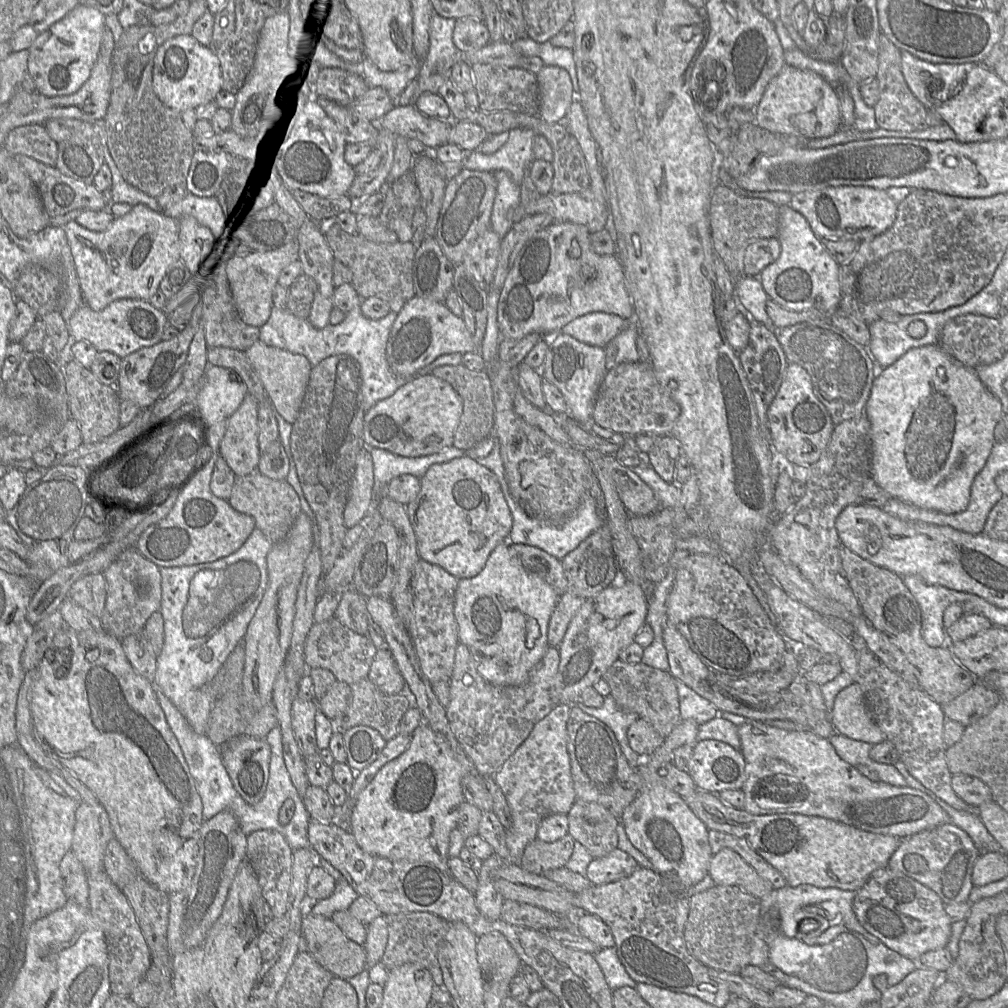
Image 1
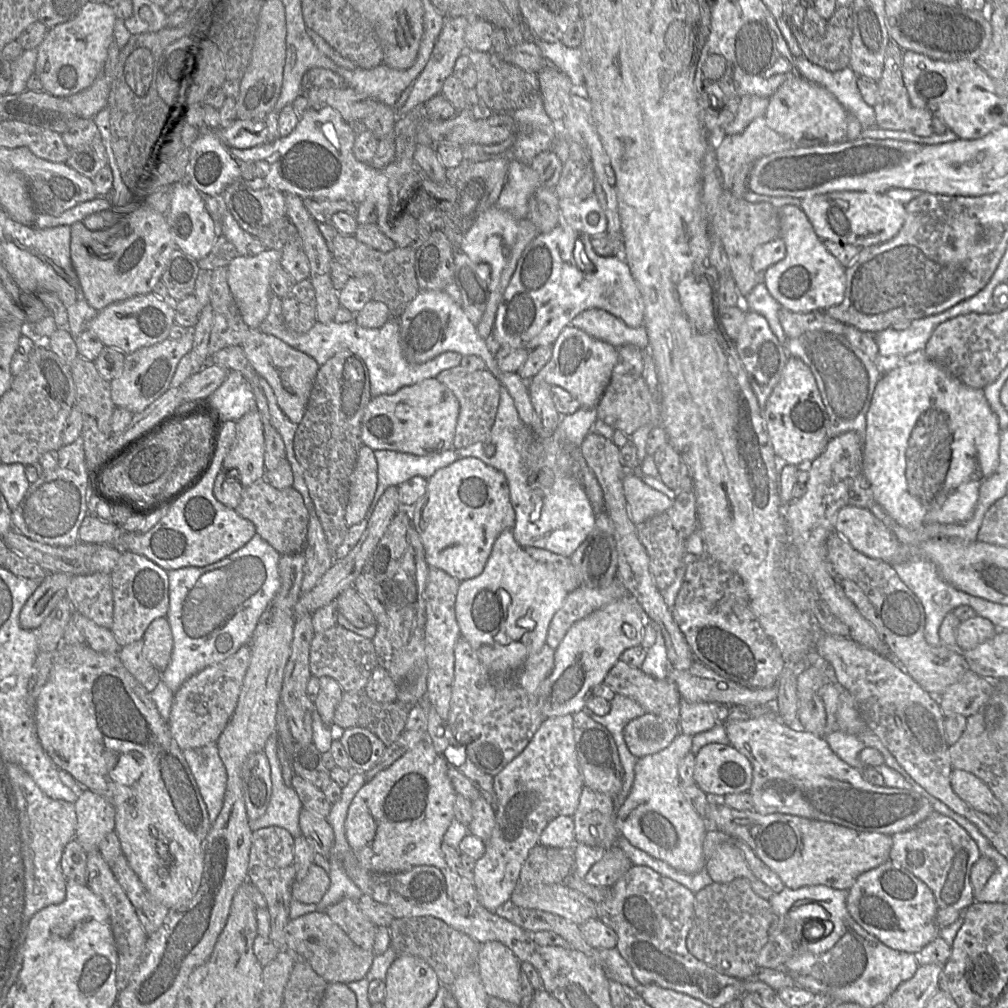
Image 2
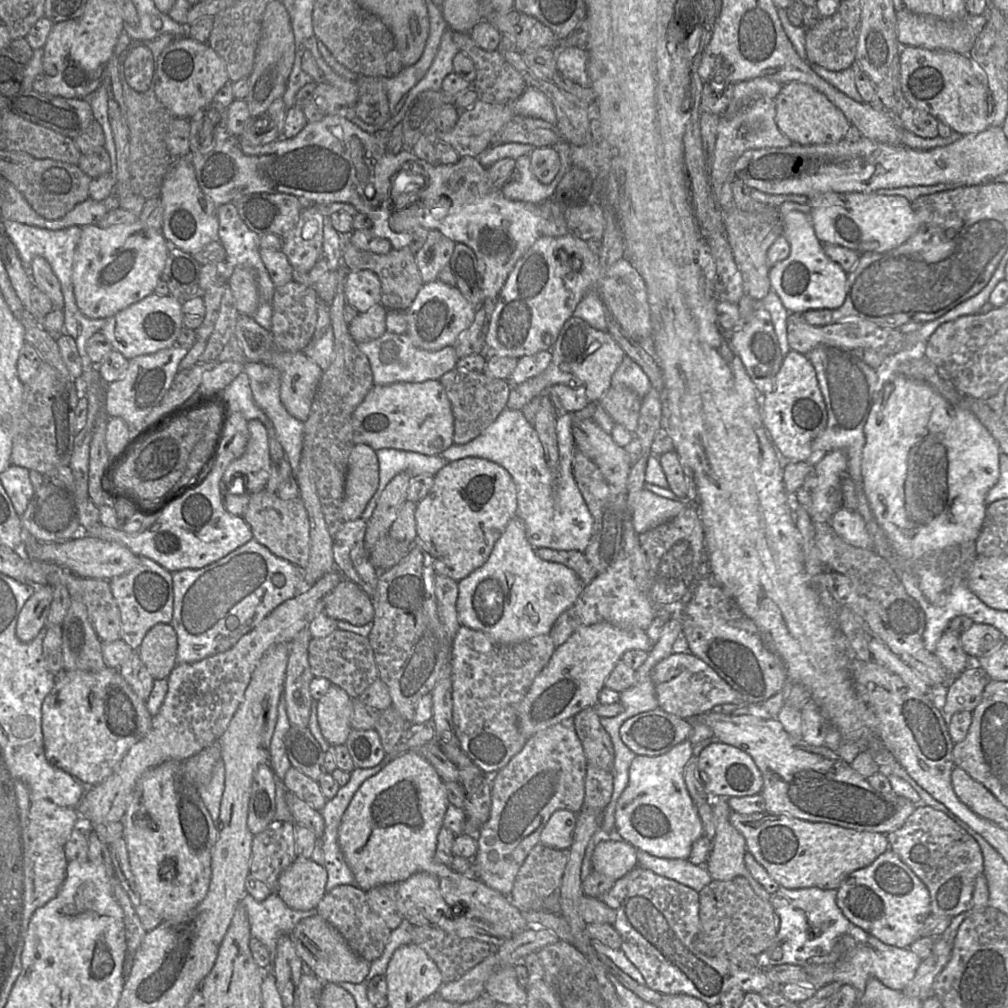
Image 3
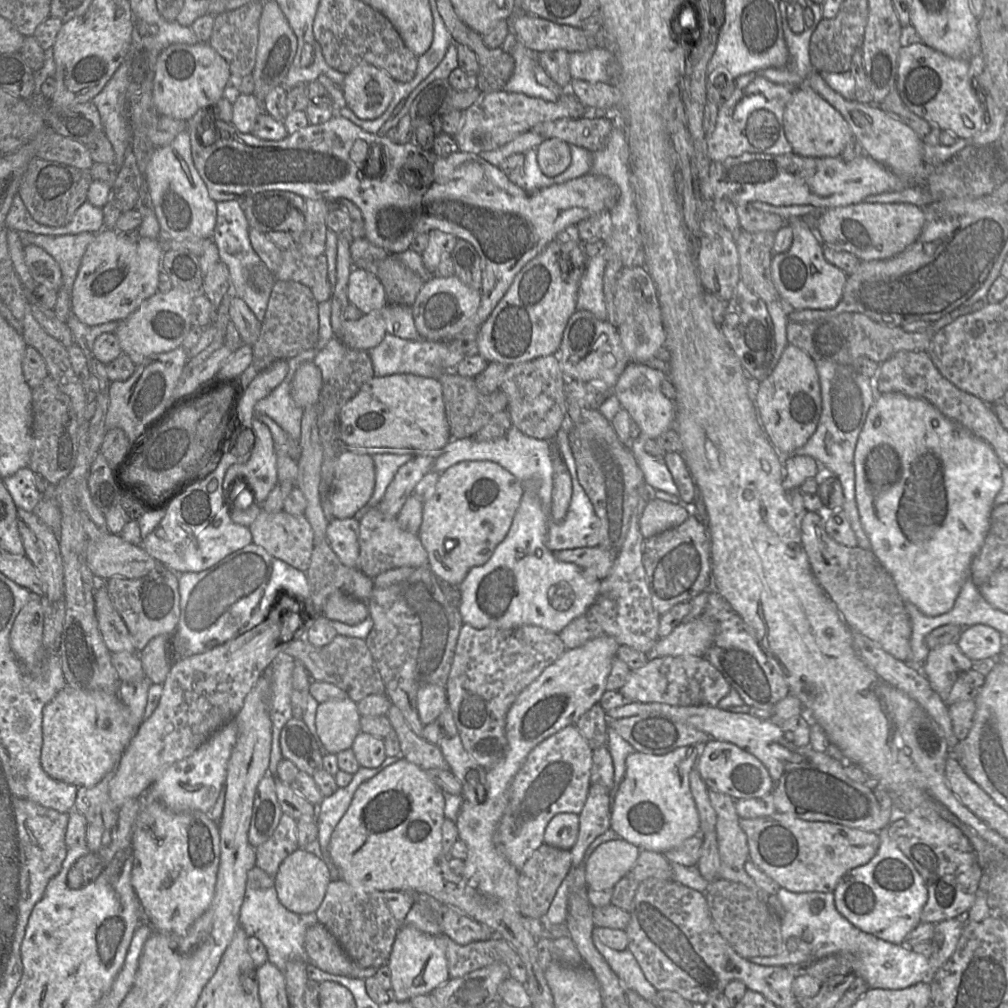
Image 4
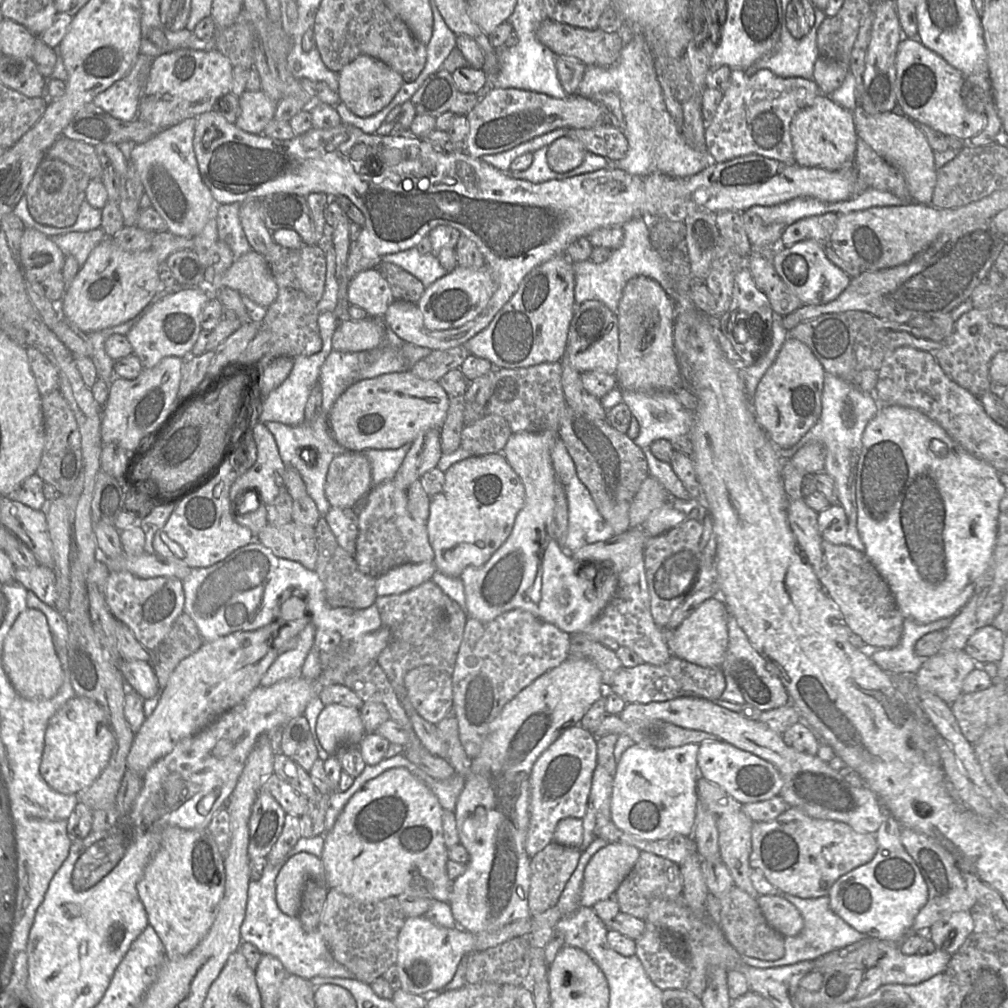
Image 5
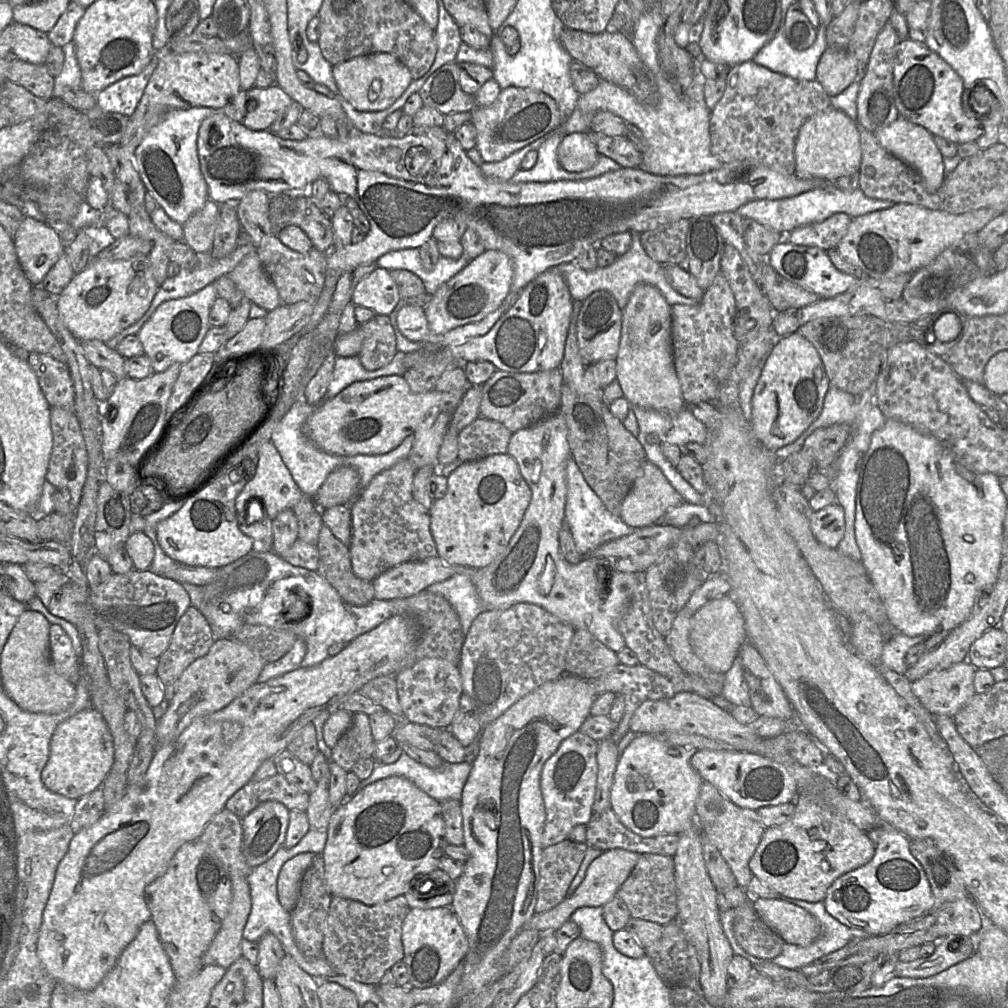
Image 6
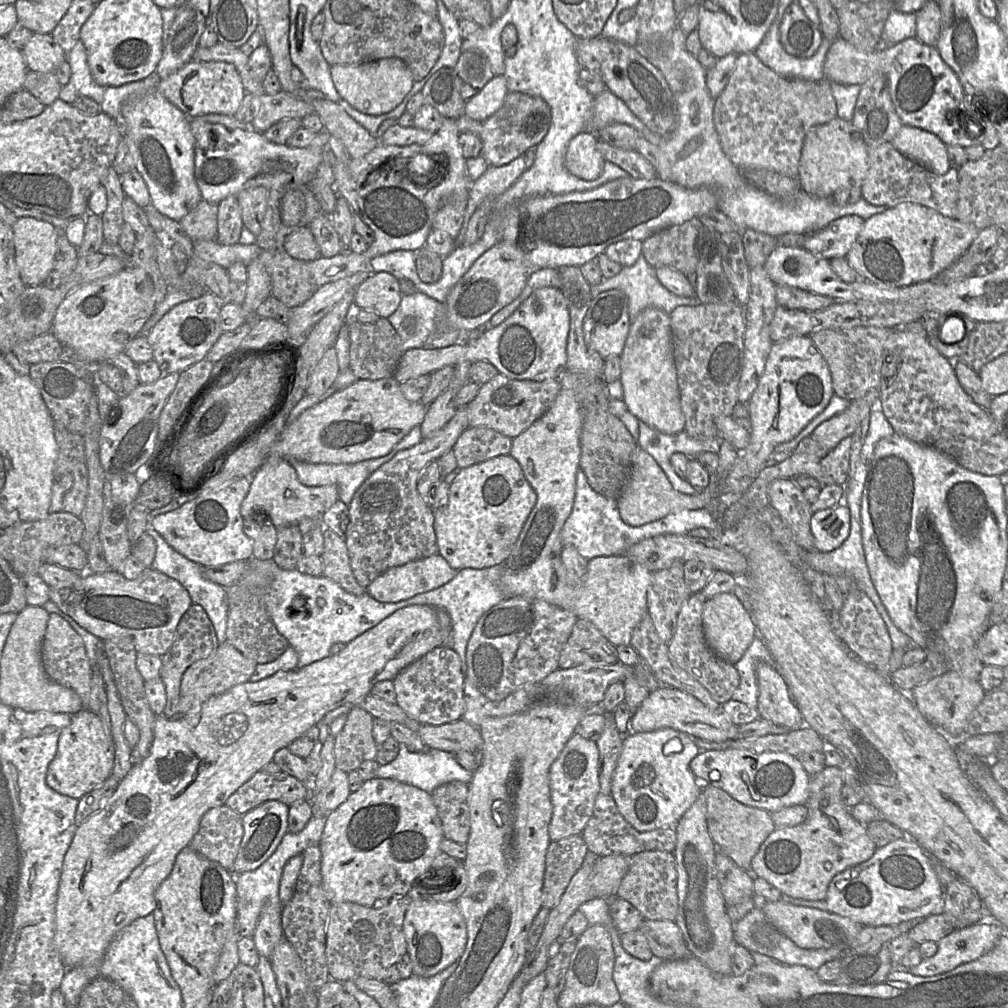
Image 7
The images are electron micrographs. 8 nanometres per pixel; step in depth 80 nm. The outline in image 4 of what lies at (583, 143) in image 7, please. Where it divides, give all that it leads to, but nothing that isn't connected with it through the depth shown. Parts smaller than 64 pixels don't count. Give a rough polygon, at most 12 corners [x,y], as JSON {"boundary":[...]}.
{"boundary":[[546,139],[535,150],[548,177],[571,163],[570,144]]}

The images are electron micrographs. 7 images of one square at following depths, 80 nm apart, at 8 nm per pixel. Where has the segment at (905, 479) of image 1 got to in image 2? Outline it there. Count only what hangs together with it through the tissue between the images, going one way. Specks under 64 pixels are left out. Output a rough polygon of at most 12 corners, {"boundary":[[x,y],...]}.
{"boundary":[[880,375],[862,475],[897,524],[974,514],[999,465],[984,389]]}

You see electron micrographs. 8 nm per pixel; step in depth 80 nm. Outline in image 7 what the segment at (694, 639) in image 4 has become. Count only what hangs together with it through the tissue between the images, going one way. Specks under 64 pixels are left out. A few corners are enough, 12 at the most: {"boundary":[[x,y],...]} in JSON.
{"boundary":[[733,592],[704,605],[709,648],[736,664],[757,637]]}

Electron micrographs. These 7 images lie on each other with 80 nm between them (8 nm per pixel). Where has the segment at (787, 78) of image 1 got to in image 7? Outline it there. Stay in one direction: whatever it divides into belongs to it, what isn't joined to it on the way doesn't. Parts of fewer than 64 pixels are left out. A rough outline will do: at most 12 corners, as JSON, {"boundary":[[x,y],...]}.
{"boundary":[[839,117],[809,129],[802,190],[830,198],[861,186],[868,146]]}

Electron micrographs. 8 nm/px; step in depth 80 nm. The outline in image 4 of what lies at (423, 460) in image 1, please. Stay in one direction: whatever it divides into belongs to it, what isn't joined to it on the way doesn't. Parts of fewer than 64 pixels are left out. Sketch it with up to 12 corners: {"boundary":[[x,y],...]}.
{"boundary":[[345,447],[372,455],[375,487],[354,517],[377,507],[397,470],[415,450]]}

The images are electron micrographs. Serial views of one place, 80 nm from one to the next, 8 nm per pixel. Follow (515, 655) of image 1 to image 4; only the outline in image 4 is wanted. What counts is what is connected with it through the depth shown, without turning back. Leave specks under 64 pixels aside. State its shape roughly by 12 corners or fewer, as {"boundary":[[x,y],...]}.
{"boundary":[[537,482],[459,585],[464,624],[559,633],[600,582],[546,547]]}

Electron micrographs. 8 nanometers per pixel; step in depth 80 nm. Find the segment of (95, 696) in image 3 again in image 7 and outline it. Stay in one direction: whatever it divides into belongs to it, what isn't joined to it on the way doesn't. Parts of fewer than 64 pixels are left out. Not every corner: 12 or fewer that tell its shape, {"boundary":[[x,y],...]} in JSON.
{"boundary":[[91,710],[72,714],[46,773],[74,799],[111,774],[114,750]]}

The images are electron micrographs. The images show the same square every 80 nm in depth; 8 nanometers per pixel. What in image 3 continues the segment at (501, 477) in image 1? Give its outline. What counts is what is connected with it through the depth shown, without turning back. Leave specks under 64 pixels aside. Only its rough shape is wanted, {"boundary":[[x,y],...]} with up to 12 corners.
{"boundary":[[521,410],[441,453],[510,473],[534,549],[584,552],[594,519],[574,477],[575,420],[559,413],[559,469]]}

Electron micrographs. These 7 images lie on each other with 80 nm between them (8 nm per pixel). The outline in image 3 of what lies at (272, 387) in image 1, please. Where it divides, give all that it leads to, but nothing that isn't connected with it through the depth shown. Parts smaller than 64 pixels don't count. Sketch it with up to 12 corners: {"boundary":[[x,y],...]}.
{"boundary":[[240,314],[247,361],[280,373],[280,400],[305,422],[322,369],[303,351],[278,349],[270,331]]}

